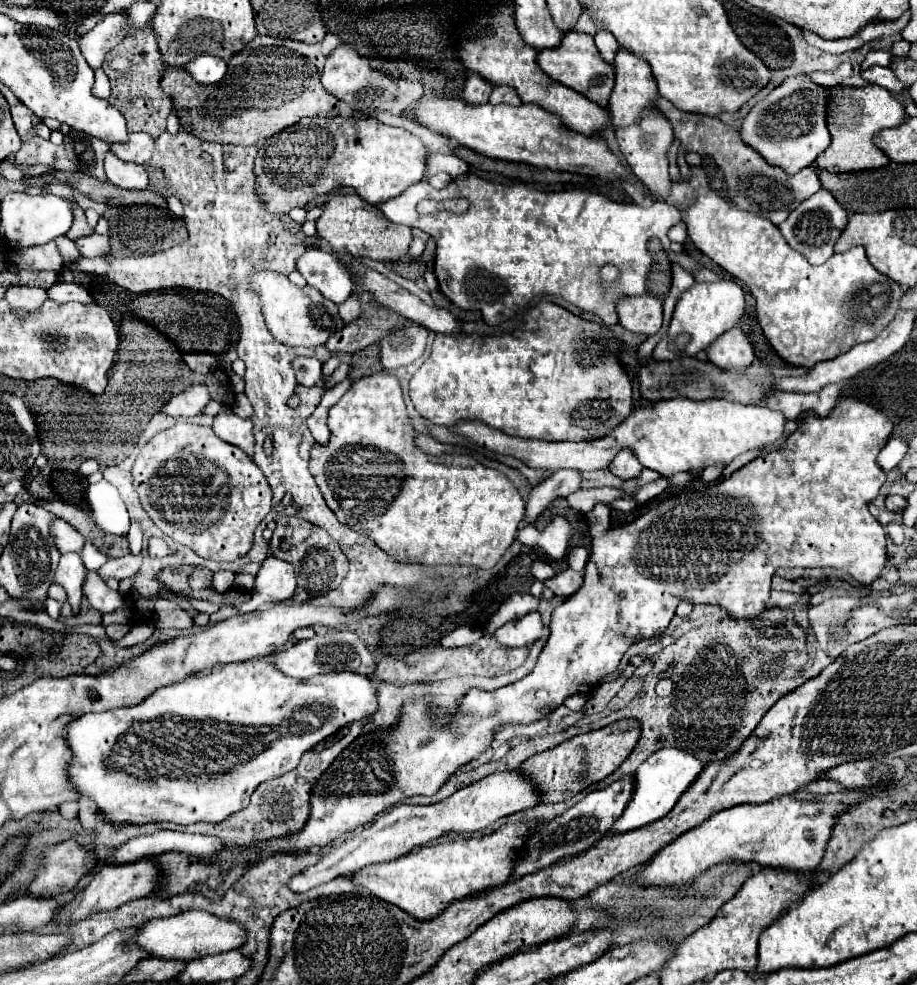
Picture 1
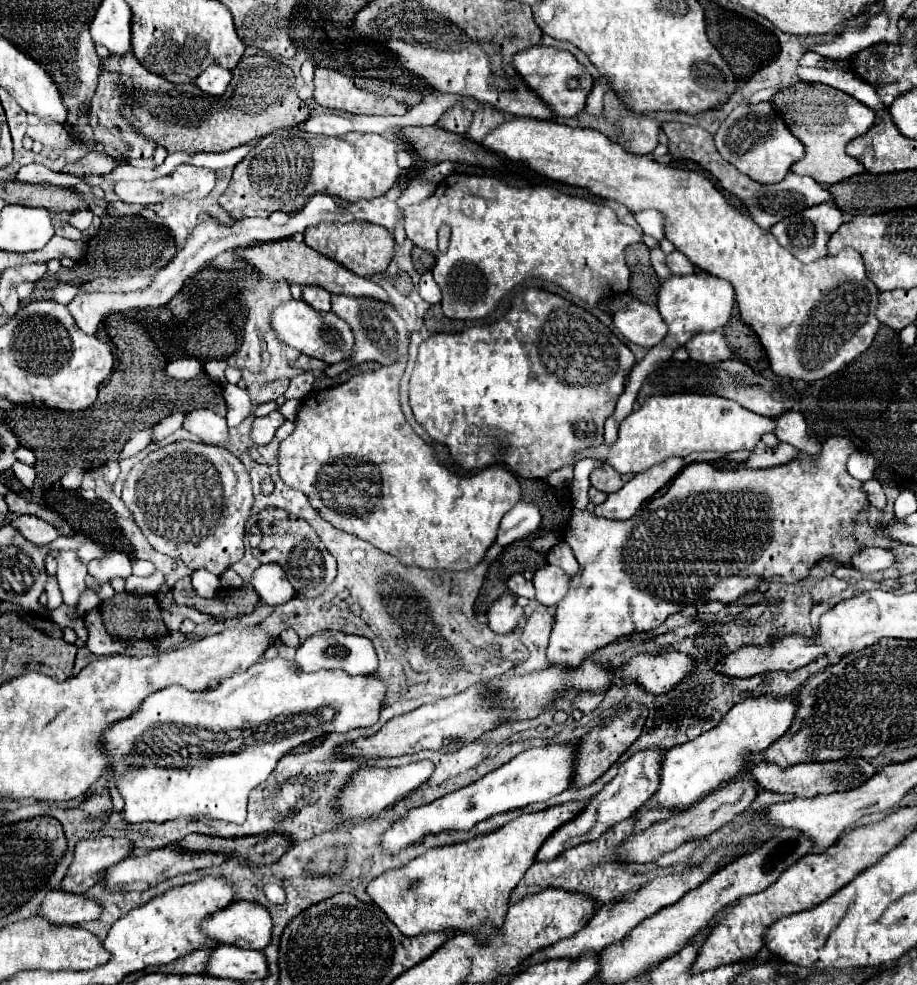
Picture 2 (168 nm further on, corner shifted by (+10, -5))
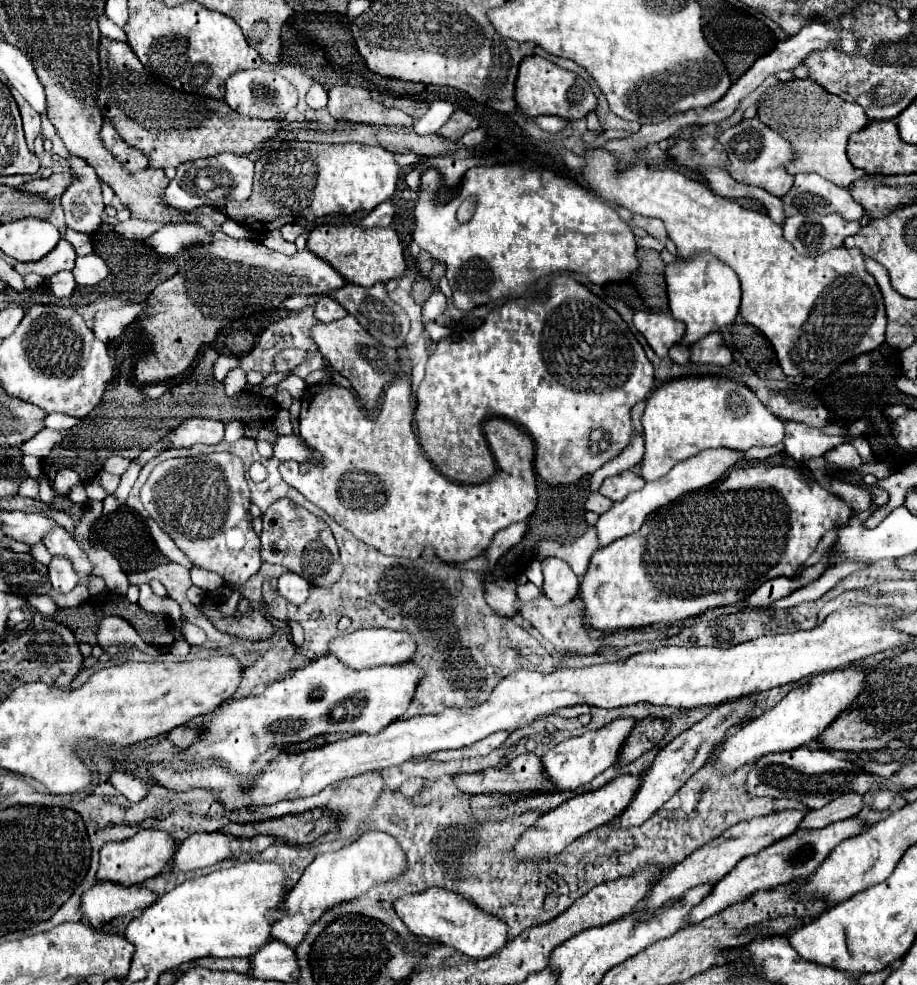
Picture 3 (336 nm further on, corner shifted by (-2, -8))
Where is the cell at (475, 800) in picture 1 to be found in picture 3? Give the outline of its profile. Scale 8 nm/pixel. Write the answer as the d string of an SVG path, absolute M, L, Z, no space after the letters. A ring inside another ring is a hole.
M620 717L616 721L612 721L610 725L598 729L598 731L586 731L584 735L578 737L570 737L562 743L558 743L556 747L550 747L544 757L542 757L542 767L544 767L544 775L550 781L552 789L544 791L544 789L536 789L536 791L518 791L518 793L506 793L506 801L514 803L520 797L530 797L530 795L542 795L542 793L560 793L560 791L574 791L586 783L590 783L596 775L600 775L602 771L606 771L610 765L616 763L620 745L624 743L624 737L630 733L634 725L634 719L630 717Z

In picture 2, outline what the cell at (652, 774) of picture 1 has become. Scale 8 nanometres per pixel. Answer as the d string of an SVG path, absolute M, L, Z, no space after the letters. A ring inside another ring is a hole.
M796 694L786 696L758 696L736 704L716 728L708 730L692 742L674 746L666 752L660 774L660 788L652 796L652 804L660 808L684 808L698 798L710 794L720 784L732 780L748 760L748 756L760 754L776 738L782 738L796 716Z

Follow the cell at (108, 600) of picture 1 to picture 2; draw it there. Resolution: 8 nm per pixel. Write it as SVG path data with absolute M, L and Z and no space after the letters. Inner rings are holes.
M62 550L56 556L58 568L56 568L56 578L64 596L64 602L74 606L78 602L80 592L86 588L86 564L76 556L74 550Z

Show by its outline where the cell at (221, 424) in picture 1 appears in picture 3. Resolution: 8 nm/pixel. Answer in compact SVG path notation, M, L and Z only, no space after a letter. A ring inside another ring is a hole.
M186 419L172 431L170 447L192 447L194 443L218 445L224 439L224 423L216 419Z

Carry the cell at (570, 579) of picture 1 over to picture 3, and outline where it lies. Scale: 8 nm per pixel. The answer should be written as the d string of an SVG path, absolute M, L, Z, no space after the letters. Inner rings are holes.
M548 557L542 561L544 571L544 595L554 605L566 605L578 595L578 577L570 569L570 565L562 559Z

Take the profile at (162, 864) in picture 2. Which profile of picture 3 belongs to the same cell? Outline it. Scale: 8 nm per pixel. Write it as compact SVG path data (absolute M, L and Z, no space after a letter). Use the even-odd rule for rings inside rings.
M196 833L182 841L166 871L194 871L212 867L224 859L236 859L242 855L258 855L268 845L272 845L272 837L256 837L252 841L236 841L236 837L224 837L220 833Z

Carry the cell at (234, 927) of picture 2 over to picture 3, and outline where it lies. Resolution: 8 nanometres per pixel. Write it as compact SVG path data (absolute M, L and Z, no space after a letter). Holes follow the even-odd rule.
M366 831L354 843L338 851L318 855L306 867L306 873L300 877L294 889L288 893L288 897L284 899L284 905L276 907L276 913L272 913L274 919L270 921L272 923L270 937L294 949L302 941L308 927L324 913L324 909L330 909L330 905L336 905L340 901L358 897L360 893L368 891L372 885L378 885L396 877L396 873L404 871L404 865L406 865L404 851L394 841L394 837L382 831Z

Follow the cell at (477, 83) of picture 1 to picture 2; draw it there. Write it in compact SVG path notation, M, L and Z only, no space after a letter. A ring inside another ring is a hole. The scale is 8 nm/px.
M456 104L442 114L442 118L438 120L438 126L448 132L454 132L454 134L464 134L468 130L470 122L472 122L472 112L466 110L464 106Z

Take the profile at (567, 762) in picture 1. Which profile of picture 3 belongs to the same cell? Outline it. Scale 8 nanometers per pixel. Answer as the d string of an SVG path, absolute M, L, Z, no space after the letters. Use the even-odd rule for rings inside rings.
M646 717L646 719L636 721L618 753L618 763L628 765L634 759L638 759L642 753L650 751L664 737L666 729L668 729L668 725L664 723L664 719Z

